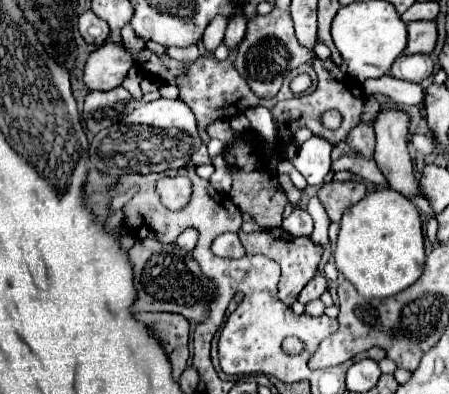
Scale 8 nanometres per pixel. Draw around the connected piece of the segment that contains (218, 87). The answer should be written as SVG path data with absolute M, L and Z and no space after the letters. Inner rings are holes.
M146 49L144 53L138 55L136 63L138 63L142 69L146 69L148 73L154 73L154 79L156 79L158 83L168 83L168 85L176 83L176 85L180 87L180 99L186 101L188 107L194 111L196 121L198 121L198 129L200 129L200 137L202 137L204 143L210 141L210 137L208 137L206 131L204 131L206 125L212 123L212 121L216 121L216 119L222 119L222 109L224 109L224 107L236 107L238 111L244 111L246 107L262 105L262 107L268 107L268 109L270 109L270 107L274 107L278 101L282 101L282 99L292 99L292 97L294 97L294 93L290 91L290 82L299 73L307 73L310 75L310 77L312 77L312 89L316 87L316 73L314 73L312 65L306 63L306 65L302 65L302 67L298 67L298 69L288 71L290 73L286 75L284 83L274 99L258 99L258 95L254 95L254 93L250 91L248 83L246 83L246 81L238 75L238 71L232 67L232 59L234 59L234 57L236 57L236 53L234 53L234 49L230 49L230 57L228 57L226 61L222 61L222 63L218 63L214 57L200 57L194 65L184 65L184 63L178 63L178 61L170 59L168 55L166 55L166 57L158 57L158 55L154 55L150 49ZM164 67L172 67L170 73L174 73L174 75L166 75L166 73L164 73Z

